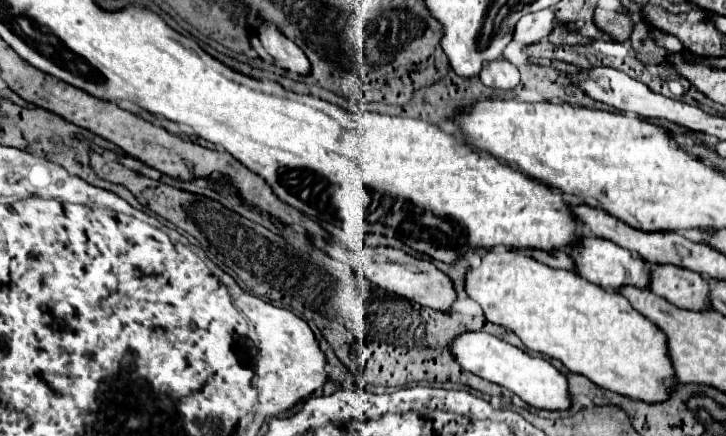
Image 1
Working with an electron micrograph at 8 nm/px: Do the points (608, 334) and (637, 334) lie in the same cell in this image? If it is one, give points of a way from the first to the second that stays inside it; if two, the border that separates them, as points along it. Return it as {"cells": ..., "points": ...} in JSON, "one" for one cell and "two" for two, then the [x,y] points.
{"cells":"one","points":[[637,330]]}

